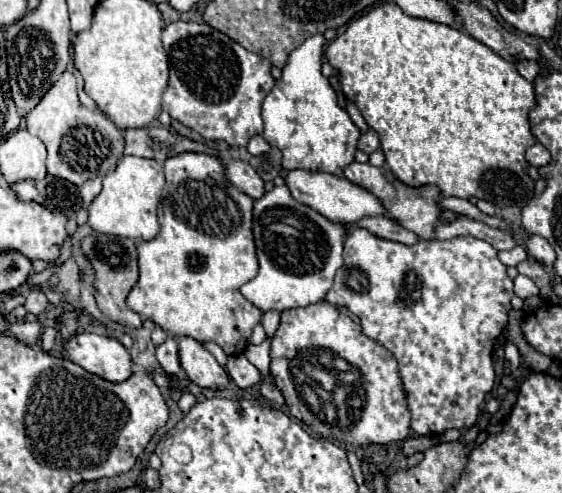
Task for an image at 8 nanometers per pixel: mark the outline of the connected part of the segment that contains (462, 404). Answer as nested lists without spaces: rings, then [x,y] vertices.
[[[356,226],[354,230],[350,230],[346,234],[342,256],[344,256],[344,266],[336,272],[334,286],[326,294],[326,300],[336,304],[336,306],[344,306],[352,314],[356,314],[360,318],[364,334],[382,342],[384,348],[388,348],[396,356],[396,360],[400,364],[400,376],[402,376],[402,382],[404,382],[404,390],[408,394],[408,408],[412,412],[412,430],[416,434],[428,436],[428,434],[442,434],[444,430],[450,430],[450,428],[458,428],[458,430],[470,428],[480,414],[480,406],[484,402],[484,396],[494,386],[496,376],[494,376],[490,352],[492,352],[492,344],[494,344],[496,336],[502,332],[502,328],[508,322],[508,312],[512,308],[510,298],[514,296],[512,280],[506,274],[506,266],[498,260],[496,250],[488,242],[472,238],[472,236],[458,236],[458,238],[452,238],[452,240],[418,240],[414,246],[406,246],[406,244],[400,244],[400,242],[380,238],[380,236],[372,234],[370,230]]]

